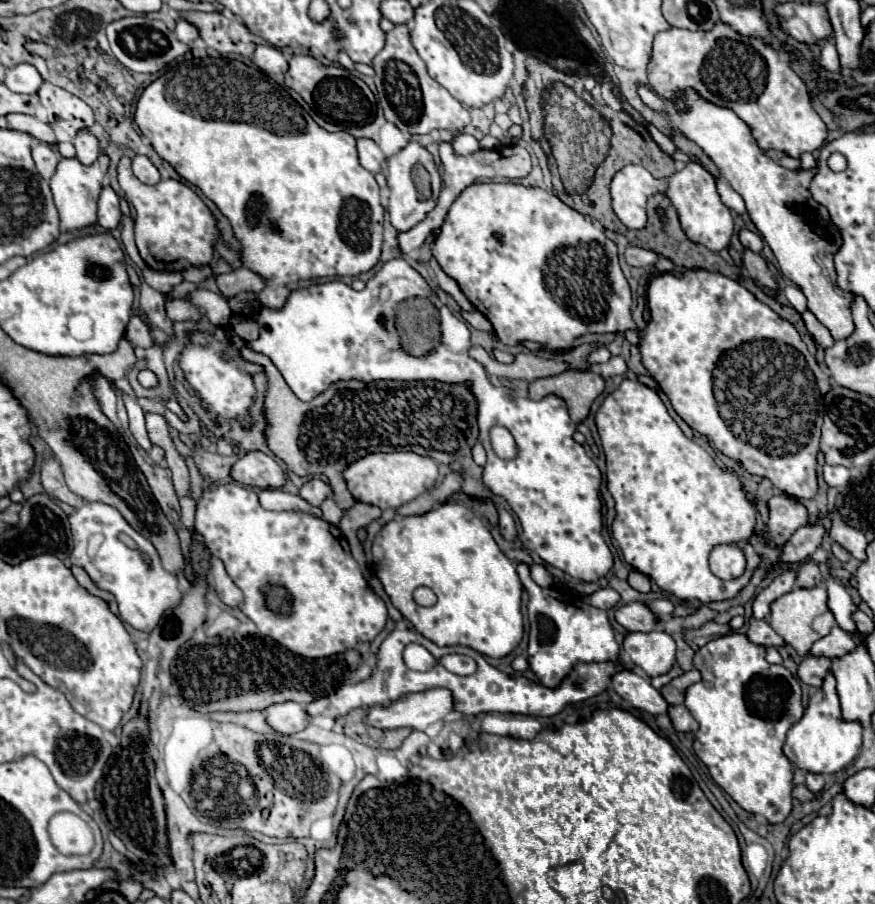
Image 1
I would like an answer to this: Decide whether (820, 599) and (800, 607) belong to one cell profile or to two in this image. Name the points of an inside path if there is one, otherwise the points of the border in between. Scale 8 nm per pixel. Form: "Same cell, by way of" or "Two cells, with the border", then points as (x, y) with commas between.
Same cell, by way of (805, 610)

